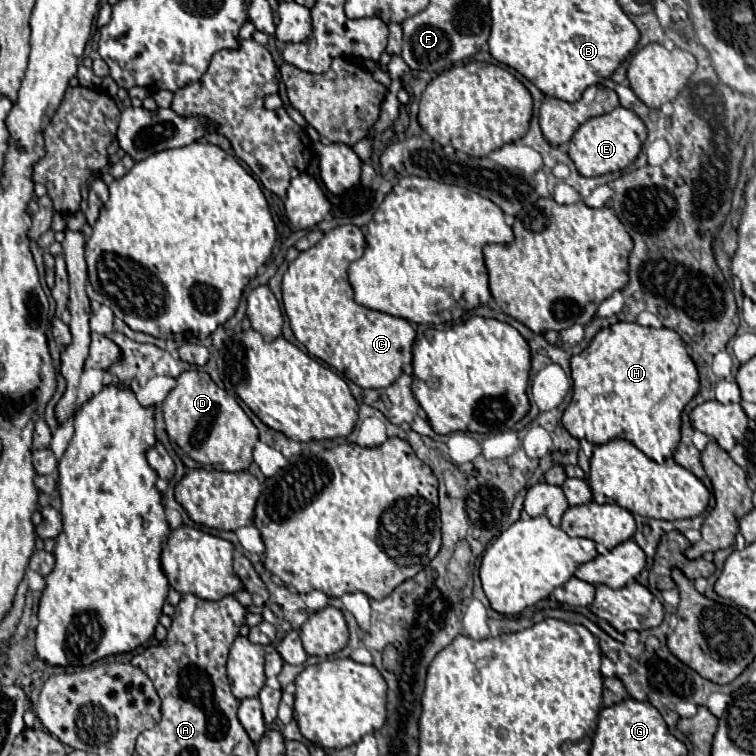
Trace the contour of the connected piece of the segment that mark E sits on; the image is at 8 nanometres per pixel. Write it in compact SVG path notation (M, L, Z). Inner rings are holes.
M616 106L608 114L586 120L574 132L574 136L568 144L568 156L576 164L576 170L580 176L602 176L602 174L616 172L616 170L630 166L636 160L644 140L646 140L644 122L632 110Z

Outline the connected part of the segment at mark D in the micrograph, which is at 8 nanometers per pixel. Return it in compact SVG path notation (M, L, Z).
M186 370L176 378L176 386L162 404L166 434L186 456L206 470L240 472L252 462L252 448L258 442L258 430L244 414L236 398L218 388L206 372Z

